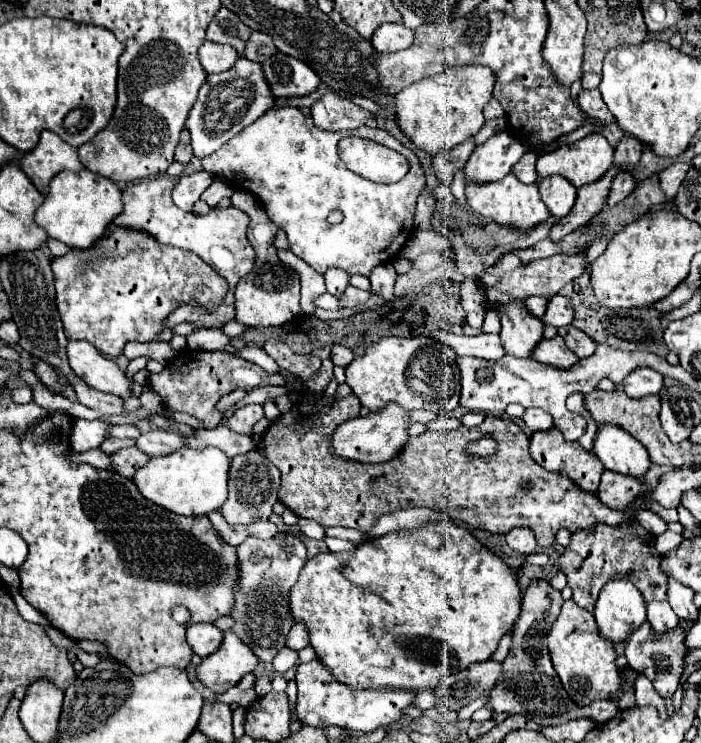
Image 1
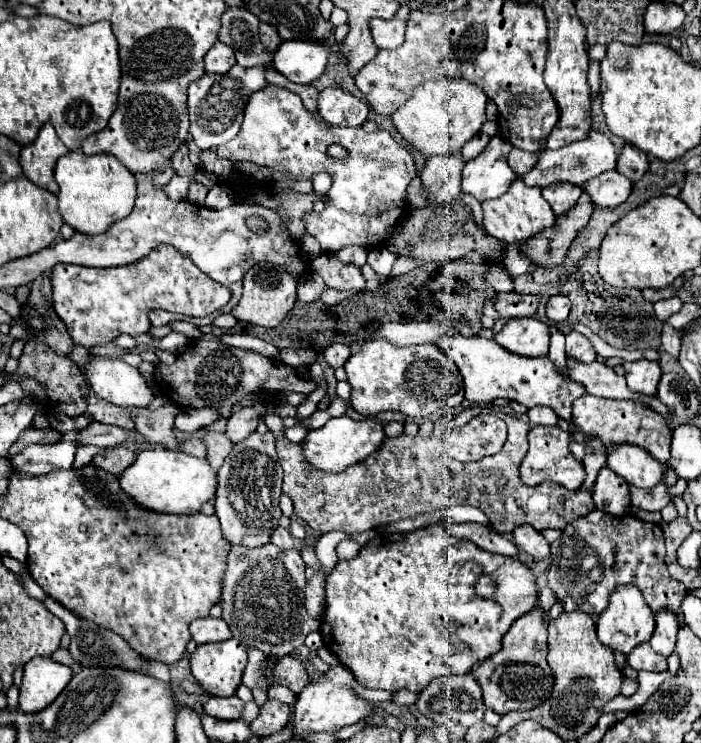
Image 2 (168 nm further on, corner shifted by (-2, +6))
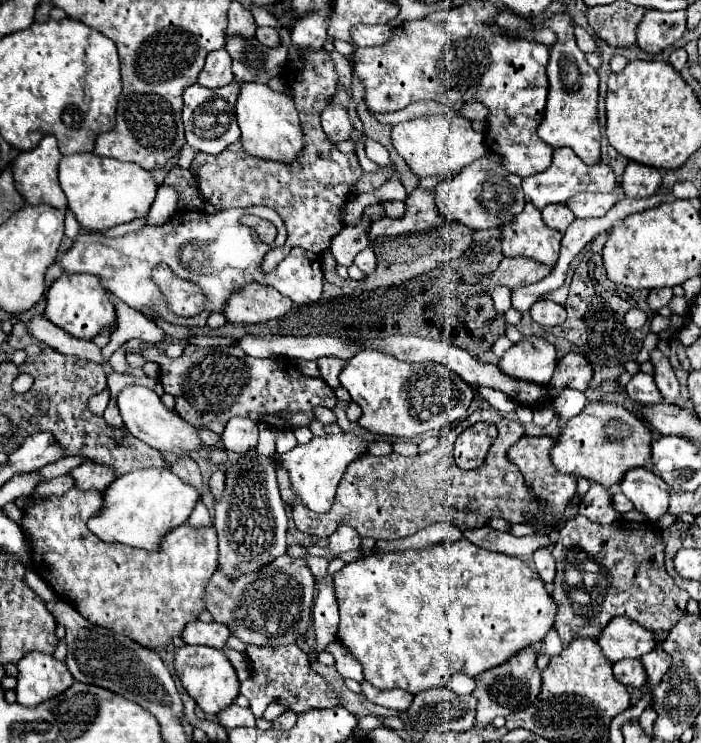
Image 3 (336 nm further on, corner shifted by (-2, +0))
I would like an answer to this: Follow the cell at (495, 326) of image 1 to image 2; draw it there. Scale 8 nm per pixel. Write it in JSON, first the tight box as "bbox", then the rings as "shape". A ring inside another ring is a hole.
{"bbox":[495,293,539,317],"shape":[[[499,293],[495,301],[495,309],[505,317],[531,317],[539,305],[539,297],[535,295],[521,295],[521,293]]]}

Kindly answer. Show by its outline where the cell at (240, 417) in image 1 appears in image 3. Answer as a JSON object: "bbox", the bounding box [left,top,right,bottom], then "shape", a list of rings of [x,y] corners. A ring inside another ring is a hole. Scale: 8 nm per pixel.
{"bbox":[221,417,257,453],"shape":[[[233,417],[225,425],[225,431],[221,435],[221,443],[227,451],[233,453],[245,453],[249,449],[255,449],[257,445],[257,423],[247,417]]]}

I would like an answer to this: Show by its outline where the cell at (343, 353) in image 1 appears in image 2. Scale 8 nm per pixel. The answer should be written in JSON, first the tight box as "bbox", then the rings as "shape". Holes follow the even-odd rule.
{"bbox":[323,343,351,369],"shape":[[[333,343],[327,349],[323,349],[323,357],[329,367],[337,369],[337,367],[343,367],[345,361],[351,357],[351,349],[343,343]]]}

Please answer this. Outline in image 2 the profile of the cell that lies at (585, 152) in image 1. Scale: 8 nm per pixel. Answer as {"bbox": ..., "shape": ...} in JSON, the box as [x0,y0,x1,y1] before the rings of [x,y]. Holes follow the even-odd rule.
{"bbox":[521,131,617,187],"shape":[[[591,131],[587,139],[581,141],[573,141],[561,149],[545,149],[543,153],[539,153],[539,159],[535,163],[535,167],[525,173],[521,179],[529,185],[529,187],[547,187],[553,183],[571,183],[571,185],[581,185],[601,173],[607,171],[615,171],[617,165],[617,153],[613,143],[607,139],[607,135]]]}

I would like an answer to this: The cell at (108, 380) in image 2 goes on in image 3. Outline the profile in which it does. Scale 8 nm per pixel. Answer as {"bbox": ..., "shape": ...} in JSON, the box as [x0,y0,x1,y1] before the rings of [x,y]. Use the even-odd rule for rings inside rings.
{"bbox":[117,385,201,455],"shape":[[[127,385],[117,395],[117,407],[121,411],[123,423],[129,429],[129,433],[135,435],[137,439],[141,439],[143,443],[147,443],[153,449],[179,455],[179,453],[197,451],[201,447],[201,441],[197,437],[197,429],[193,425],[189,425],[187,421],[183,421],[175,411],[165,409],[165,405],[157,397],[157,393],[143,387],[143,385]]]}

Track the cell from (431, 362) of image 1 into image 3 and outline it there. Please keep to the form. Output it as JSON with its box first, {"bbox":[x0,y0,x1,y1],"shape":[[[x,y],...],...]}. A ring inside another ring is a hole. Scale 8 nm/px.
{"bbox":[339,349,473,437],"shape":[[[363,349],[349,359],[339,379],[363,411],[359,425],[373,433],[395,437],[415,437],[431,429],[441,429],[443,425],[465,417],[473,401],[471,387],[451,369],[433,361],[397,361],[395,357],[373,349]]]}

